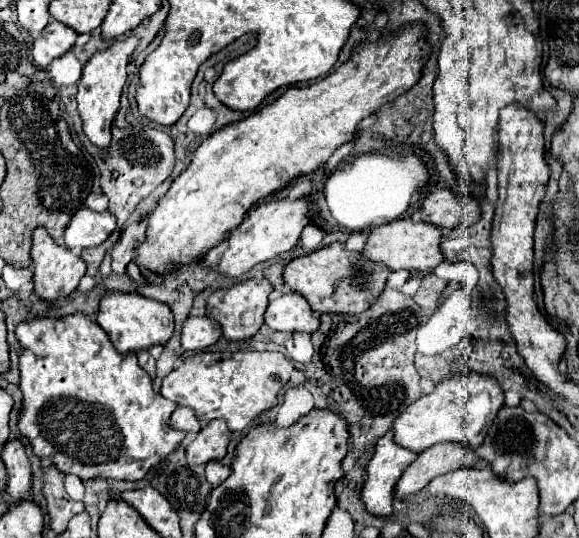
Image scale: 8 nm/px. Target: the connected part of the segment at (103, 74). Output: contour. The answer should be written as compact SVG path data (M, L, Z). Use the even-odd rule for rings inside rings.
M125 38L115 42L113 46L109 46L107 50L97 52L87 66L83 68L83 76L79 80L79 92L77 92L77 104L79 104L79 114L83 120L83 132L87 134L87 138L91 140L93 146L107 150L111 146L111 124L113 118L119 110L119 96L123 90L123 84L127 80L127 62L131 52L137 46L137 38Z

